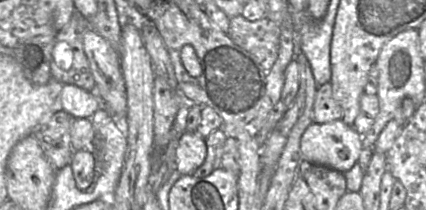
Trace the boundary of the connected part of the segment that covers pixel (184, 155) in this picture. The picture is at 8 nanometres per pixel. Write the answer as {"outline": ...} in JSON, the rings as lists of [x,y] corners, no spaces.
{"outline":[[[184,132],[179,137],[176,149],[176,170],[181,175],[193,175],[207,154],[205,139],[197,132]]]}

